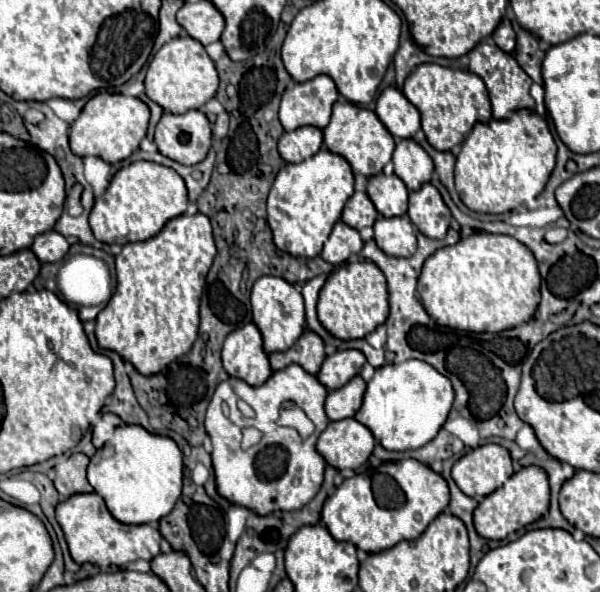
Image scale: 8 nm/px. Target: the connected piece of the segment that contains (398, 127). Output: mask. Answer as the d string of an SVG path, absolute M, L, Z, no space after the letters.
M387 86L379 98L375 114L395 138L413 138L419 124L419 110L405 98L401 88Z

